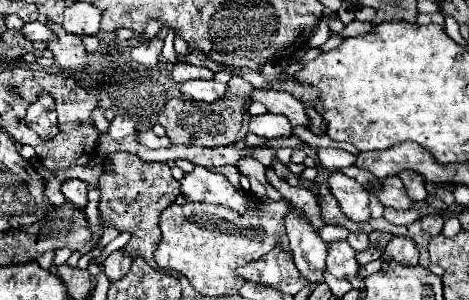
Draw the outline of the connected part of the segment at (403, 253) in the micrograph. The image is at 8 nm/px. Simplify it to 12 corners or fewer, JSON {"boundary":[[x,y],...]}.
{"boundary":[[391,238],[385,254],[401,264],[417,264],[411,238]]}

